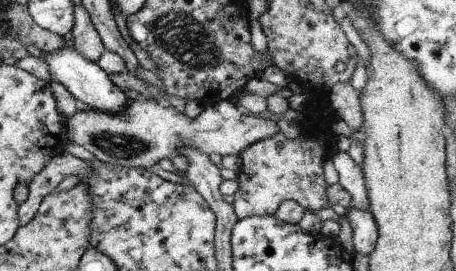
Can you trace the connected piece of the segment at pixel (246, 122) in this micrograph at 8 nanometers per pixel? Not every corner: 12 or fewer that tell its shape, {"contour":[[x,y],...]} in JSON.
{"contour":[[160,99],[110,115],[79,106],[75,144],[146,169],[190,145],[239,155],[280,133],[232,101],[191,120]]}

